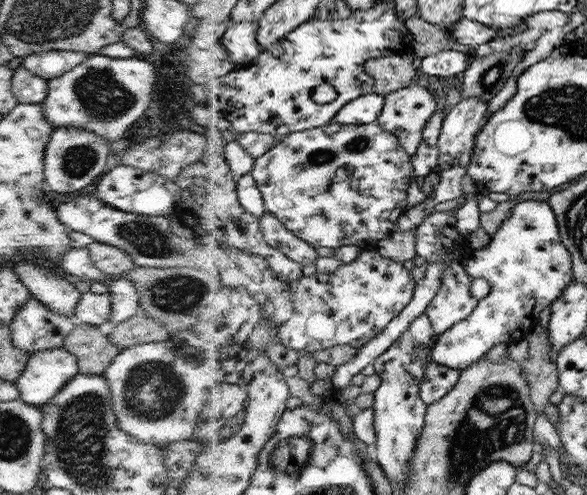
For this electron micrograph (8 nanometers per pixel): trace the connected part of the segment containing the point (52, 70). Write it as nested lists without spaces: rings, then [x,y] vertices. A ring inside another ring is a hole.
[[[50,50],[27,55],[23,58],[22,65],[30,73],[49,80],[74,69],[88,56],[88,53],[82,53],[81,51]]]

